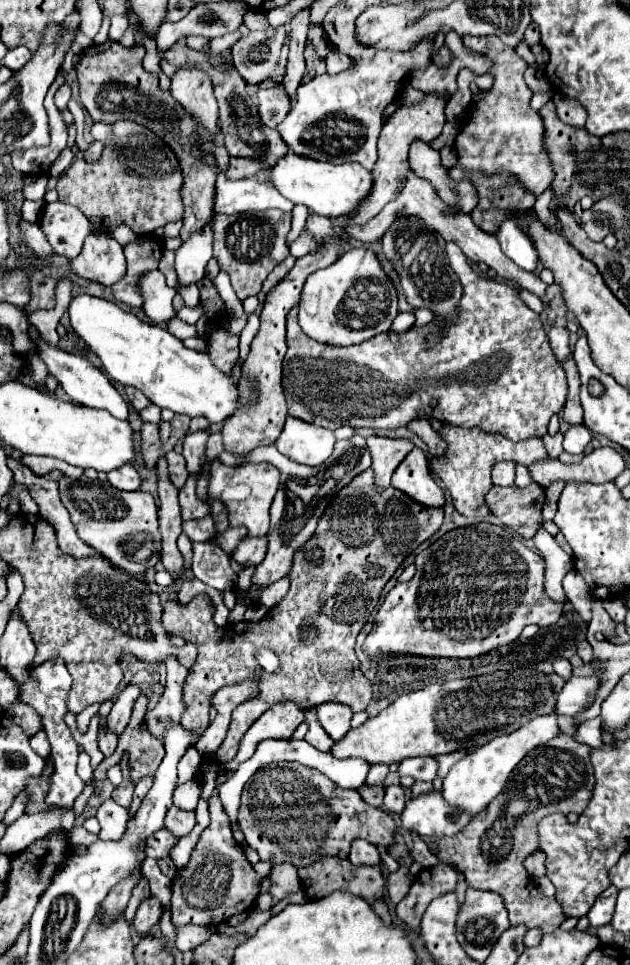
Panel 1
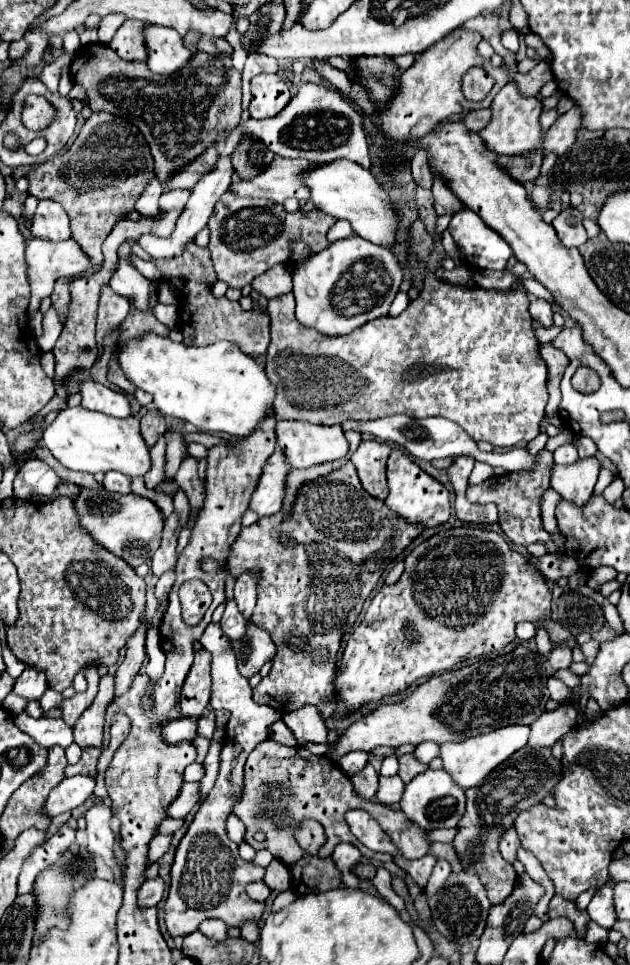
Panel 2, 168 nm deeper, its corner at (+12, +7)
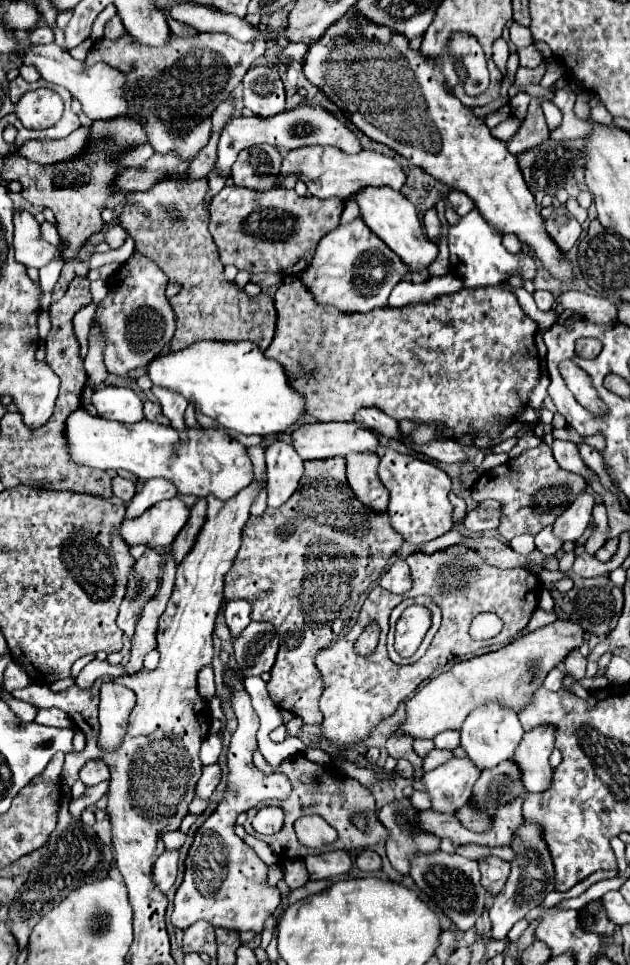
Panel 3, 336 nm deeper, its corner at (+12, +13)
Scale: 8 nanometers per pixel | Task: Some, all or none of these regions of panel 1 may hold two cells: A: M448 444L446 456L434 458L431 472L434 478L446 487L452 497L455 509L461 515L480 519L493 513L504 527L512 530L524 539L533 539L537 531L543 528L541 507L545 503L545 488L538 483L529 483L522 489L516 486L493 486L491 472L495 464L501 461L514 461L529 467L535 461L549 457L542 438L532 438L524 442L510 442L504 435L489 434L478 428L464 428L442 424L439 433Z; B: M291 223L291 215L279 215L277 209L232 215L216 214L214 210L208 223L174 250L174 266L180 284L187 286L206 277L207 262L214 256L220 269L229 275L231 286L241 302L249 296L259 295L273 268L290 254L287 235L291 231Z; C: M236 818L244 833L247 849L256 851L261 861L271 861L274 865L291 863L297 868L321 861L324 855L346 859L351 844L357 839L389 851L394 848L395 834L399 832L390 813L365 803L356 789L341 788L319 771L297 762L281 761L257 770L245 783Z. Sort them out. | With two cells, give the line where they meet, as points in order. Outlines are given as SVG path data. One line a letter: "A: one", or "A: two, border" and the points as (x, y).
A: two, border (494, 486), (483, 497), (491, 512)
B: two, border (216, 214), (211, 224), (213, 234), (212, 250), (214, 255)
C: one

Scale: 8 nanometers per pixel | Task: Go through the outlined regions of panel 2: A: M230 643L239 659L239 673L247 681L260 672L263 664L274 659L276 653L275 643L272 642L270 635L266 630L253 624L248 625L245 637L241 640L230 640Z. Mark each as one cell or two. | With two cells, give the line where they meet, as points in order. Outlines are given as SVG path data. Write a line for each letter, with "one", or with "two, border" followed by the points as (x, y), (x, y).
A: one

